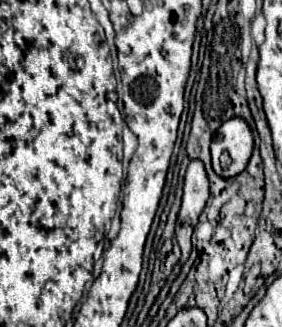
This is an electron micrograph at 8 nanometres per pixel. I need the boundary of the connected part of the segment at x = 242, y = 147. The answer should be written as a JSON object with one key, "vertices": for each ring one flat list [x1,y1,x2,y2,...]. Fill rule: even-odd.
{"vertices":[[231,118,221,124,221,128,215,132,211,142,211,156,213,156,213,168,219,176,231,178,245,170,253,150,253,134,249,124,243,118],[223,152,229,152,231,166,223,168,219,158]]}

